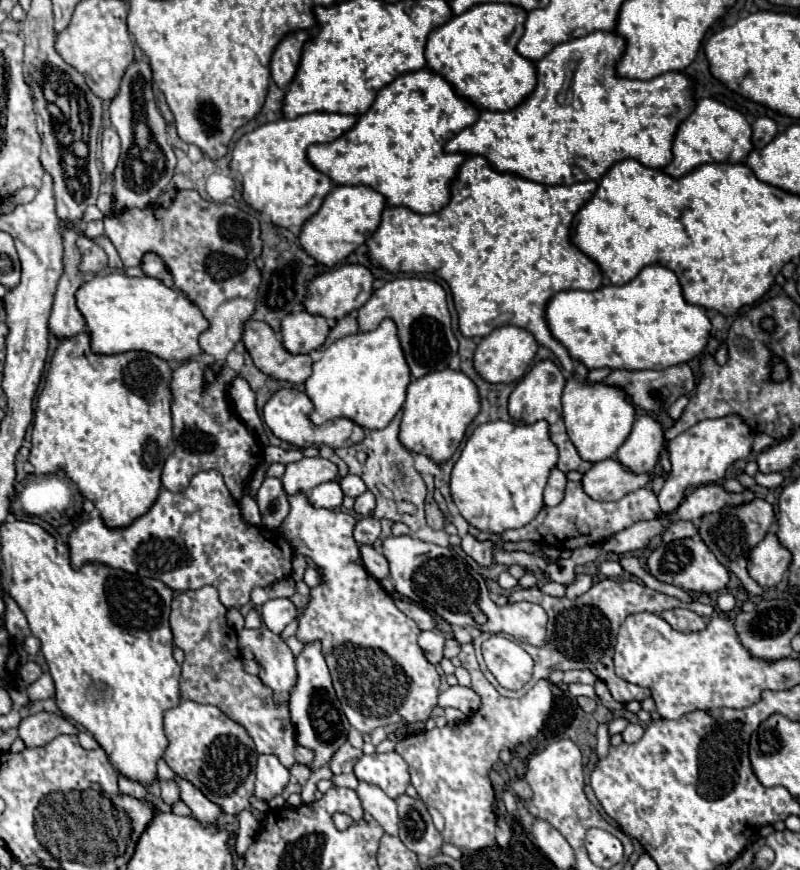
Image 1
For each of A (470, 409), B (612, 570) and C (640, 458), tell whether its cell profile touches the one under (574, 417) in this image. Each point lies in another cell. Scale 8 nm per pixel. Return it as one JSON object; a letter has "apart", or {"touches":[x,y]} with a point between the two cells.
{"A":"apart","B":"apart","C":{"touches":[628,435]}}

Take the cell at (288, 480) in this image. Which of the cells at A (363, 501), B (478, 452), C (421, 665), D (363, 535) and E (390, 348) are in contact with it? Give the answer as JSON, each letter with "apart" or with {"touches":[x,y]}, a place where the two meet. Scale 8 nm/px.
{"A":"apart","B":"apart","C":{"touches":[298,492]},"D":"apart","E":"apart"}

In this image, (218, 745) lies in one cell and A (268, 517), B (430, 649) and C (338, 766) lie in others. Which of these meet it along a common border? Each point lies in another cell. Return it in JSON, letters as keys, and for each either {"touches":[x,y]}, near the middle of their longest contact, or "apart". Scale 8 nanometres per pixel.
{"A":"apart","B":"apart","C":"apart"}

